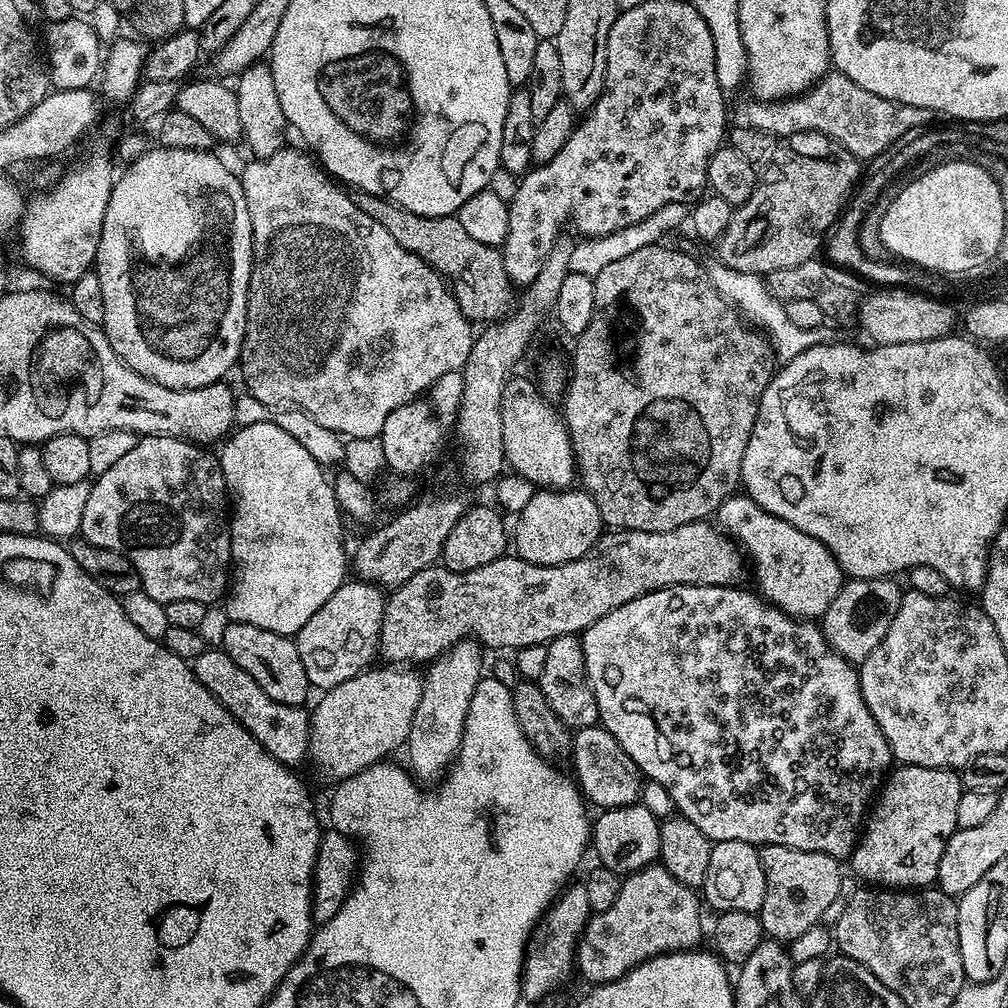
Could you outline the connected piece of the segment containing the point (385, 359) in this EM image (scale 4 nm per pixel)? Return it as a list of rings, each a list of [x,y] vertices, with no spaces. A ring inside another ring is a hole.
[[[285,146],[265,160],[253,159],[245,166],[244,172],[239,173],[246,206],[250,210],[252,273],[246,306],[246,334],[240,351],[238,372],[244,375],[247,395],[258,398],[258,402],[269,406],[299,408],[307,416],[312,416],[318,426],[326,426],[326,430],[339,432],[345,438],[379,437],[382,426],[386,426],[386,418],[390,418],[390,414],[394,414],[398,406],[406,406],[411,400],[421,399],[432,384],[442,378],[442,374],[463,369],[474,339],[474,324],[464,316],[444,277],[435,272],[425,260],[398,246],[394,234],[390,234],[390,230],[385,230],[383,226],[378,226],[378,222],[374,222],[370,214],[362,214],[355,199],[307,151],[304,152]]]

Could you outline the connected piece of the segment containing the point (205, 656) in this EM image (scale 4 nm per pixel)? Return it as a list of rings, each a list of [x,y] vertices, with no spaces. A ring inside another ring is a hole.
[[[209,647],[196,660],[191,661],[191,666],[198,682],[202,682],[202,686],[206,686],[206,690],[210,690],[210,694],[214,694],[214,698],[218,698],[226,710],[230,710],[230,714],[243,728],[254,734],[256,741],[275,760],[297,766],[309,759],[308,743],[312,737],[312,722],[307,707],[274,702],[274,698],[270,698],[270,694],[266,694],[266,690],[262,690],[262,686],[258,686],[250,674],[246,674],[246,670],[242,670],[242,666],[238,666],[238,662],[234,662],[234,658],[230,658],[230,654],[219,647]]]

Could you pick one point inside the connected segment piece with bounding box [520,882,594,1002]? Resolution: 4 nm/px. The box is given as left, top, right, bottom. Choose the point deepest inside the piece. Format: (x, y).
(551, 955)

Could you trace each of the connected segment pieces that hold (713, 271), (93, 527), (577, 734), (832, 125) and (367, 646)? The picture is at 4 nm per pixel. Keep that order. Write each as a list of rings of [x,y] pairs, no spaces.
[[[715,258],[705,259],[703,266],[704,272],[710,278],[714,288],[732,303],[732,307],[744,317],[747,323],[757,330],[762,329],[764,335],[768,338],[768,343],[772,345],[777,361],[793,360],[804,350],[810,350],[810,346],[825,343],[826,336],[824,334],[826,332],[824,328],[802,330],[802,326],[794,326],[794,322],[790,322],[782,301],[770,294],[765,277],[758,275],[756,272],[734,270]]]
[[[141,435],[136,441],[134,450],[128,451],[119,462],[114,462],[114,466],[110,466],[110,470],[106,470],[91,481],[92,489],[90,490],[90,498],[86,501],[86,510],[82,513],[80,536],[89,540],[94,546],[102,546],[106,550],[114,550],[124,555],[139,574],[141,589],[146,594],[150,594],[150,598],[154,598],[164,605],[178,602],[178,598],[191,598],[193,602],[202,602],[212,606],[227,593],[230,587],[230,569],[233,567],[230,497],[228,489],[224,487],[224,475],[220,469],[219,459],[213,453],[211,456],[208,452],[211,451],[207,447],[192,444],[189,440],[180,440],[176,436]]]
[[[602,726],[575,729],[572,737],[571,760],[573,766],[576,767],[574,779],[580,785],[581,793],[589,794],[588,792],[592,792],[593,801],[591,800],[591,803],[593,805],[596,803],[597,809],[621,808],[622,806],[630,806],[639,801],[642,791],[642,773],[640,767],[634,762],[634,758],[630,758],[630,754],[626,754],[626,750],[622,750],[622,746],[618,746],[618,742]]]
[[[835,70],[826,72],[823,79],[799,96],[751,102],[746,110],[747,123],[751,127],[761,129],[776,138],[802,131],[822,133],[859,160],[874,158],[886,149],[889,151],[909,133],[931,125],[931,121],[936,118],[936,114],[926,107],[906,106],[892,99],[881,98]]]
[[[359,578],[340,585],[330,598],[295,634],[298,658],[306,669],[306,678],[313,689],[327,690],[354,678],[377,659],[384,618],[386,596],[377,585]]]

